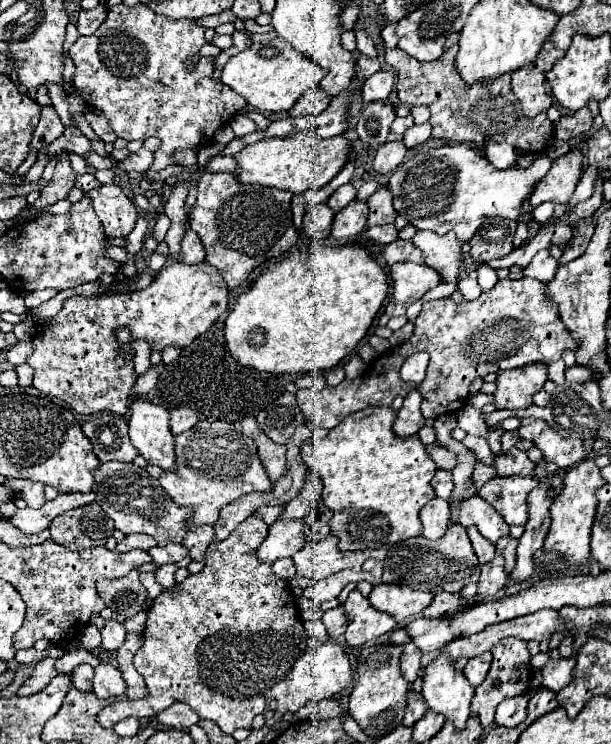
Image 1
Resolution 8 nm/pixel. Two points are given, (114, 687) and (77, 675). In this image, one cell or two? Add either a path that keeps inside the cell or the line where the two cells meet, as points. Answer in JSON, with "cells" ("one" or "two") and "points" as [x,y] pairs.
{"cells":"two","points":[[92,691],[94,666]]}

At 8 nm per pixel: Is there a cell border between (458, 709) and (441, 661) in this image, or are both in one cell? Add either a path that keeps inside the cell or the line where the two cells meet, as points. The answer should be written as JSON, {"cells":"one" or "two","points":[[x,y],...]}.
{"cells":"one","points":[[455,692]]}

